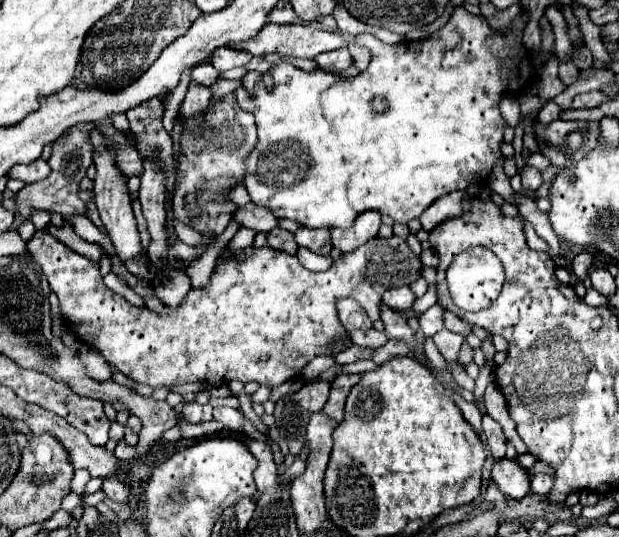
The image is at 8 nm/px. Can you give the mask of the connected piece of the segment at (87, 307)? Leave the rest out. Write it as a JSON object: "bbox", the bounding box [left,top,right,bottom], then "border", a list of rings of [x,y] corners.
{"bbox":[27,232,421,388],"border":[[[35,232],[27,242],[27,250],[45,272],[51,290],[59,298],[63,318],[69,322],[73,334],[89,346],[97,348],[105,360],[117,366],[117,370],[127,378],[149,384],[153,388],[183,382],[207,382],[219,386],[225,384],[227,376],[227,380],[241,380],[243,384],[253,380],[271,388],[279,386],[285,380],[299,376],[303,366],[315,356],[335,356],[327,350],[329,340],[347,338],[346,330],[338,318],[337,298],[355,298],[371,320],[379,320],[383,292],[389,288],[413,284],[421,272],[419,256],[413,254],[399,236],[391,236],[387,240],[377,236],[351,254],[341,254],[325,272],[311,272],[299,264],[297,256],[273,250],[269,246],[251,246],[231,254],[227,248],[223,248],[207,288],[191,288],[177,310],[167,308],[163,314],[155,314],[145,308],[131,306],[121,294],[109,290],[103,284],[97,262],[91,262],[85,256],[69,250],[49,232]]]}

